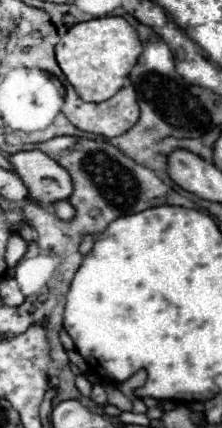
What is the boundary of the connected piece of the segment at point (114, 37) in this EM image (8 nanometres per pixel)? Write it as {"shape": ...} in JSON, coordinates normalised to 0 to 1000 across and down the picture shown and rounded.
{"shape":[[[468,37],[360,51],[252,103],[252,140],[378,238],[468,238],[505,229],[559,201],[559,187],[631,126],[640,103],[622,75],[550,37]]]}

